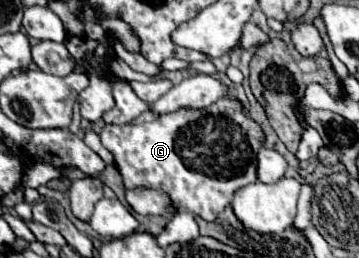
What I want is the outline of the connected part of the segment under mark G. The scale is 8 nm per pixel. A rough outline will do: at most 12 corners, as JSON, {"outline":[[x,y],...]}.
{"outline":[[221,98],[105,126],[125,188],[213,220],[257,180],[263,130]]}

